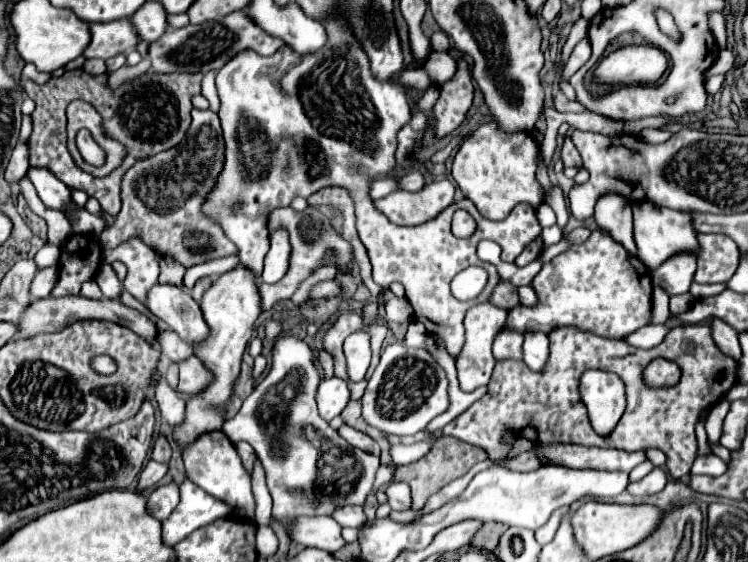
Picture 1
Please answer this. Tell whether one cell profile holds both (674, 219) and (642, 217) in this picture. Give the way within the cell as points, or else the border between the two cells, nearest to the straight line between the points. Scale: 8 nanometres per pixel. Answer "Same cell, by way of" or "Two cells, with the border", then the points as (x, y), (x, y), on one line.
Same cell, by way of (658, 219)

